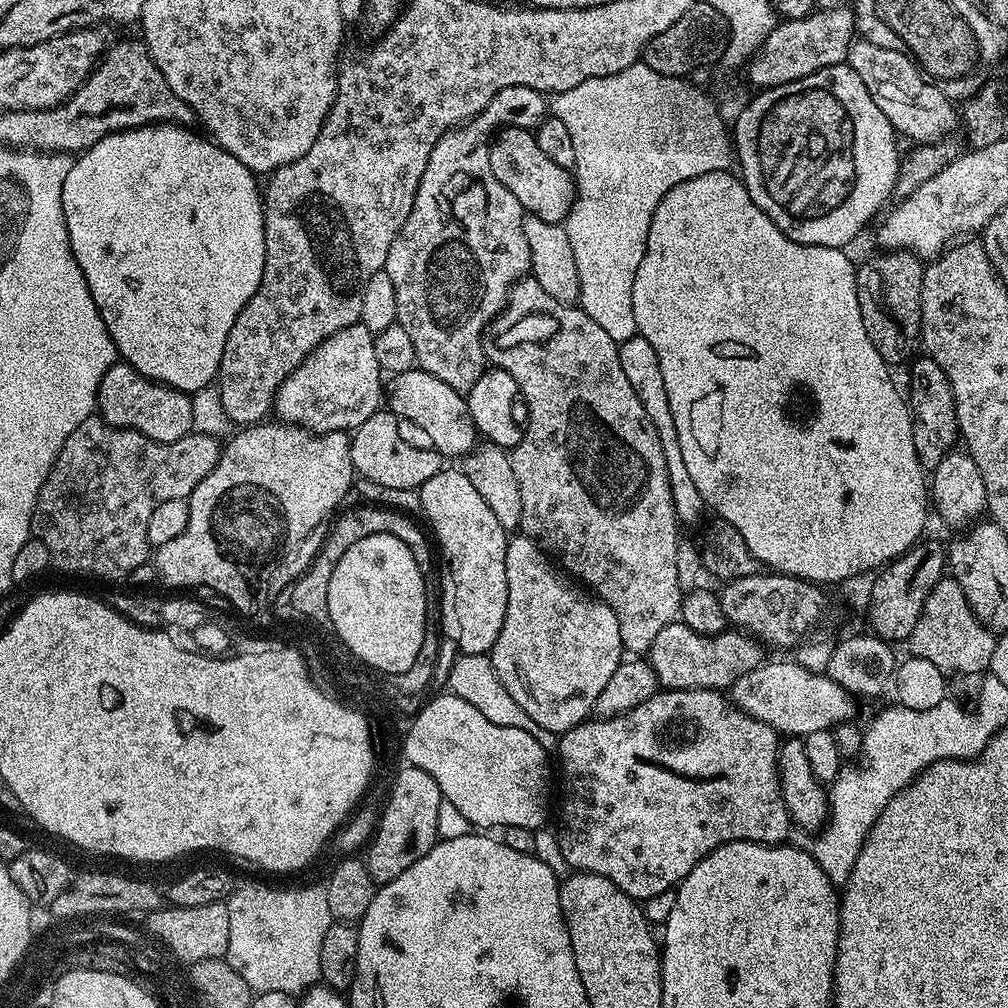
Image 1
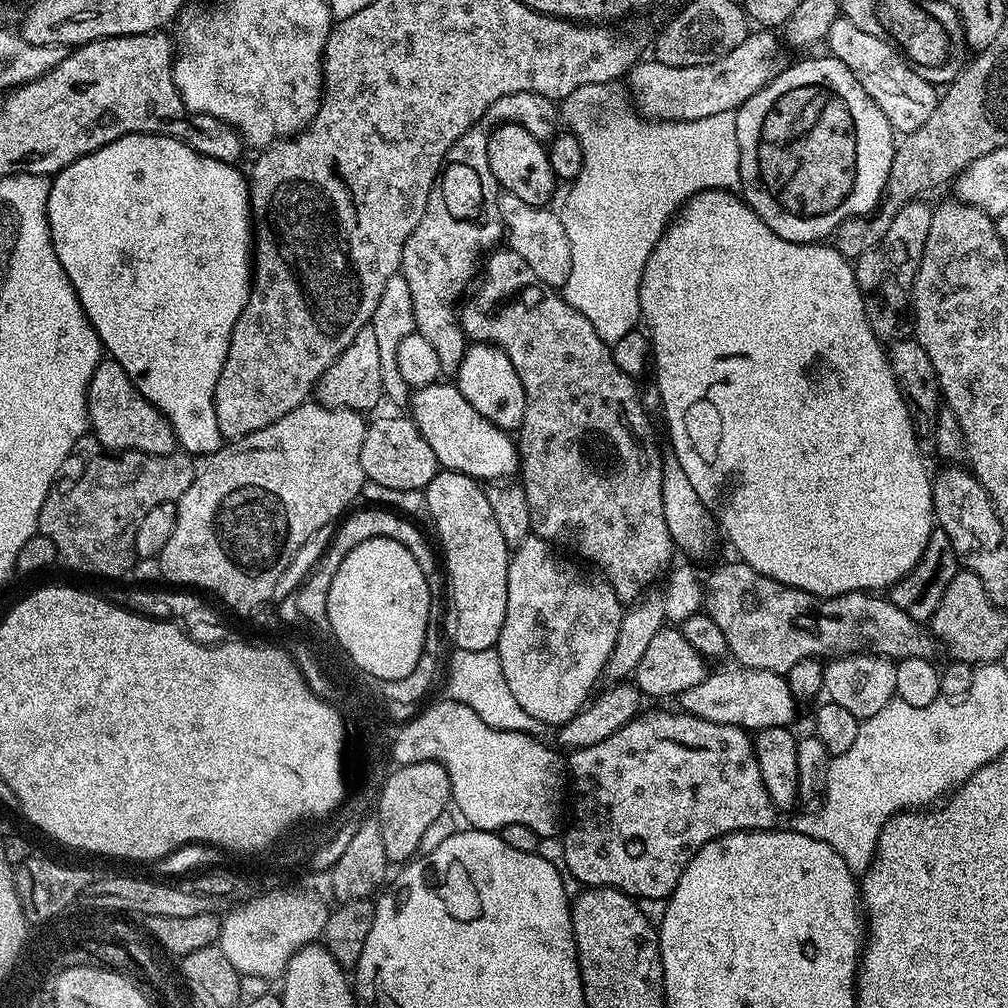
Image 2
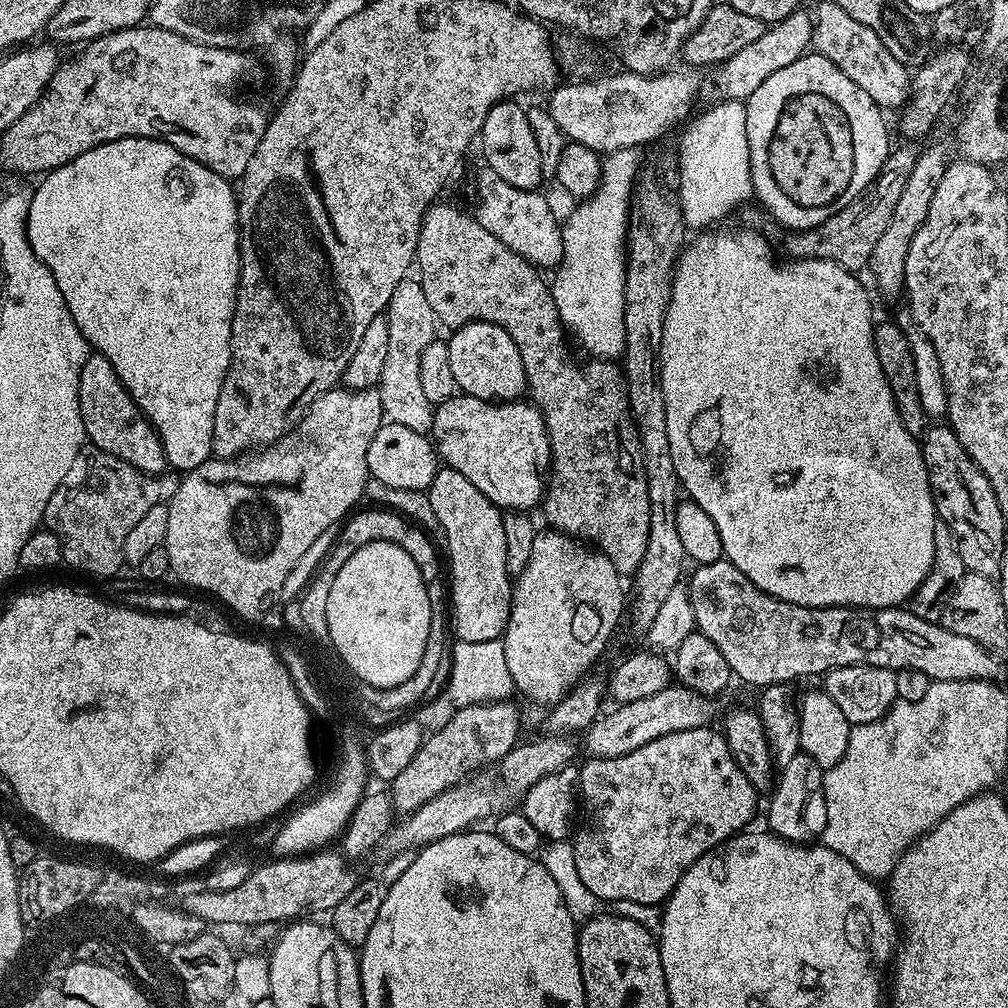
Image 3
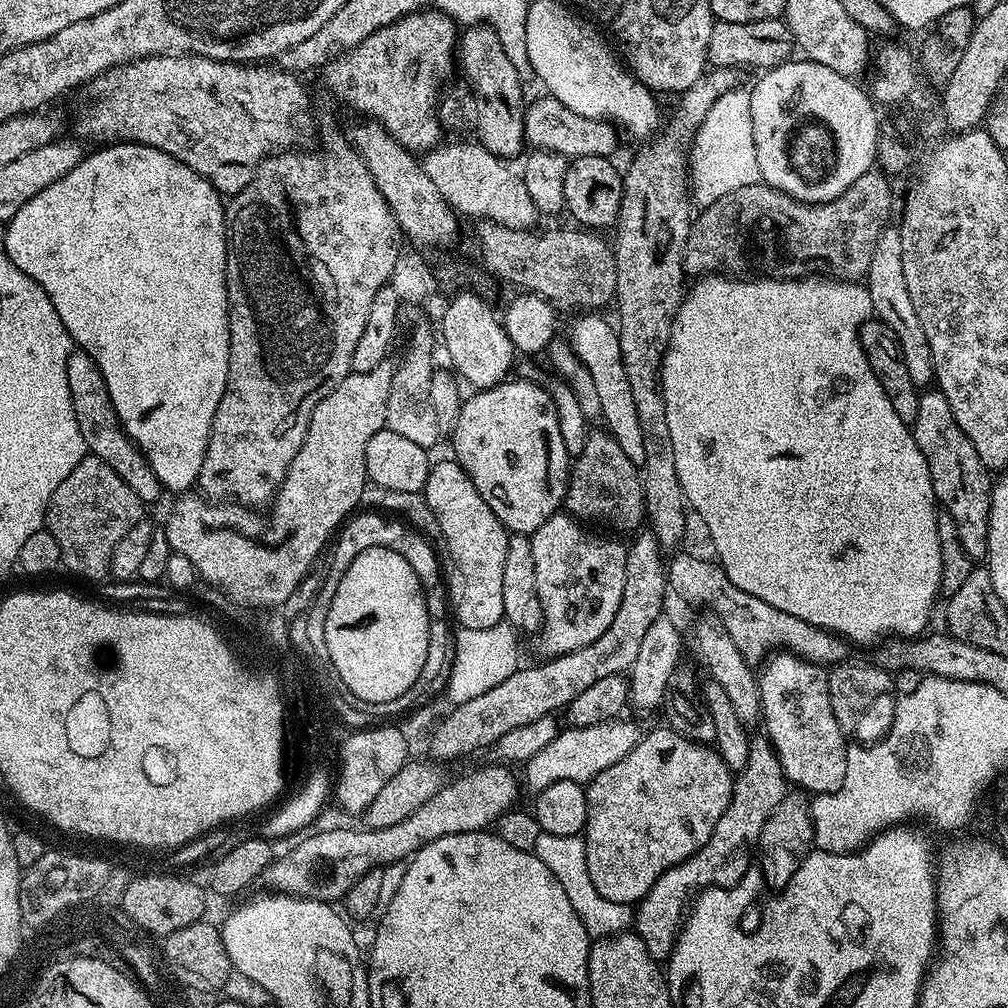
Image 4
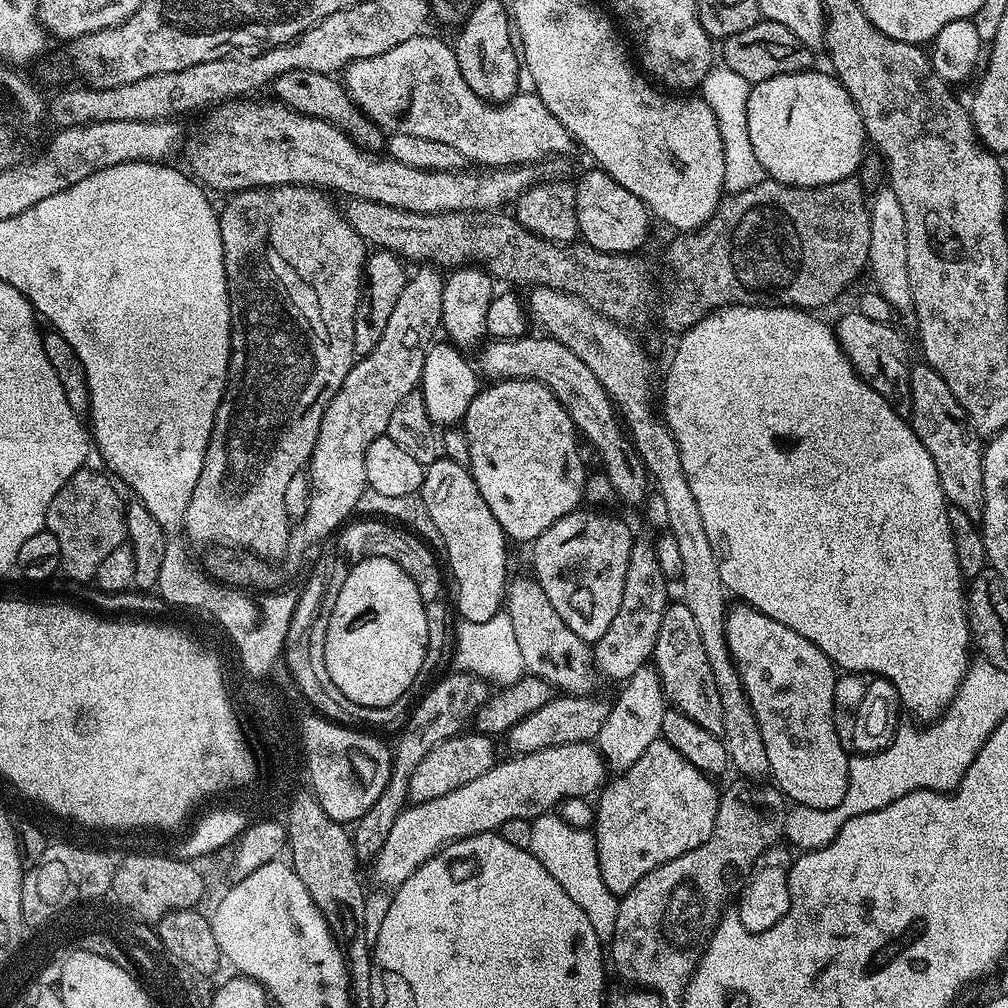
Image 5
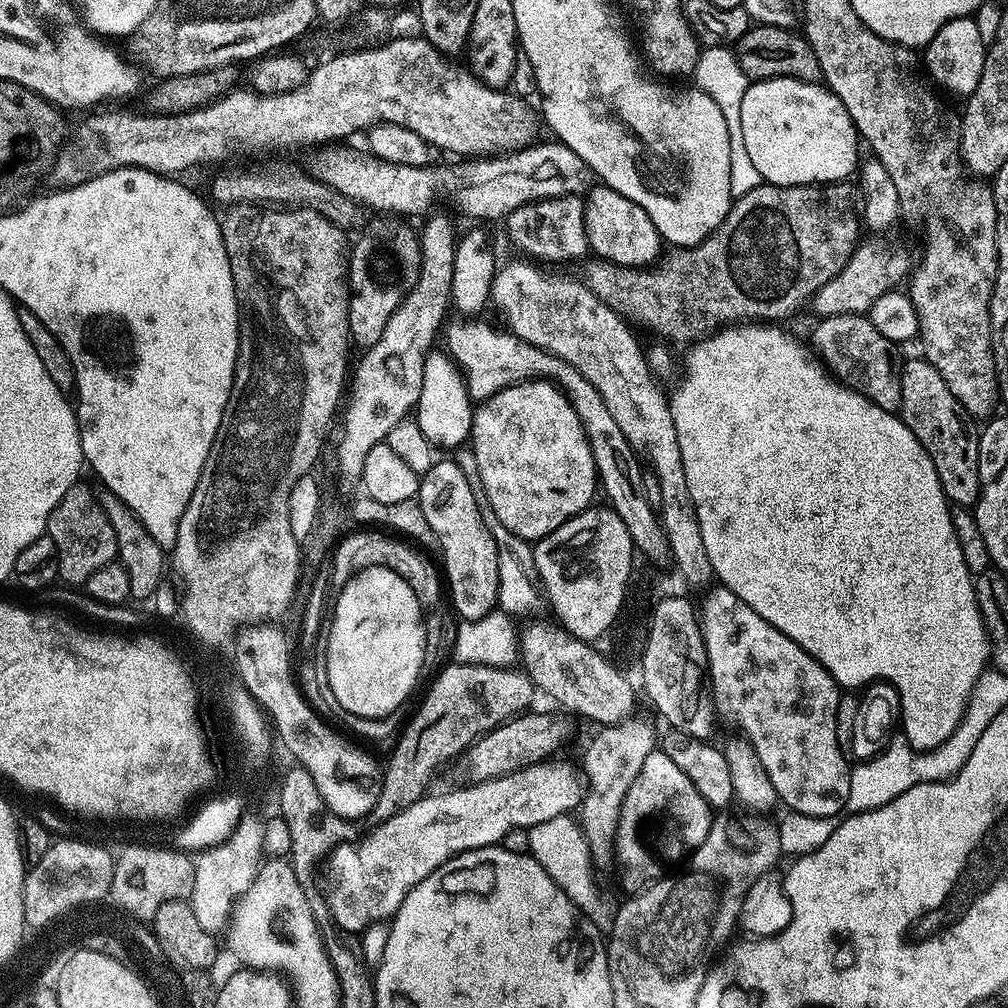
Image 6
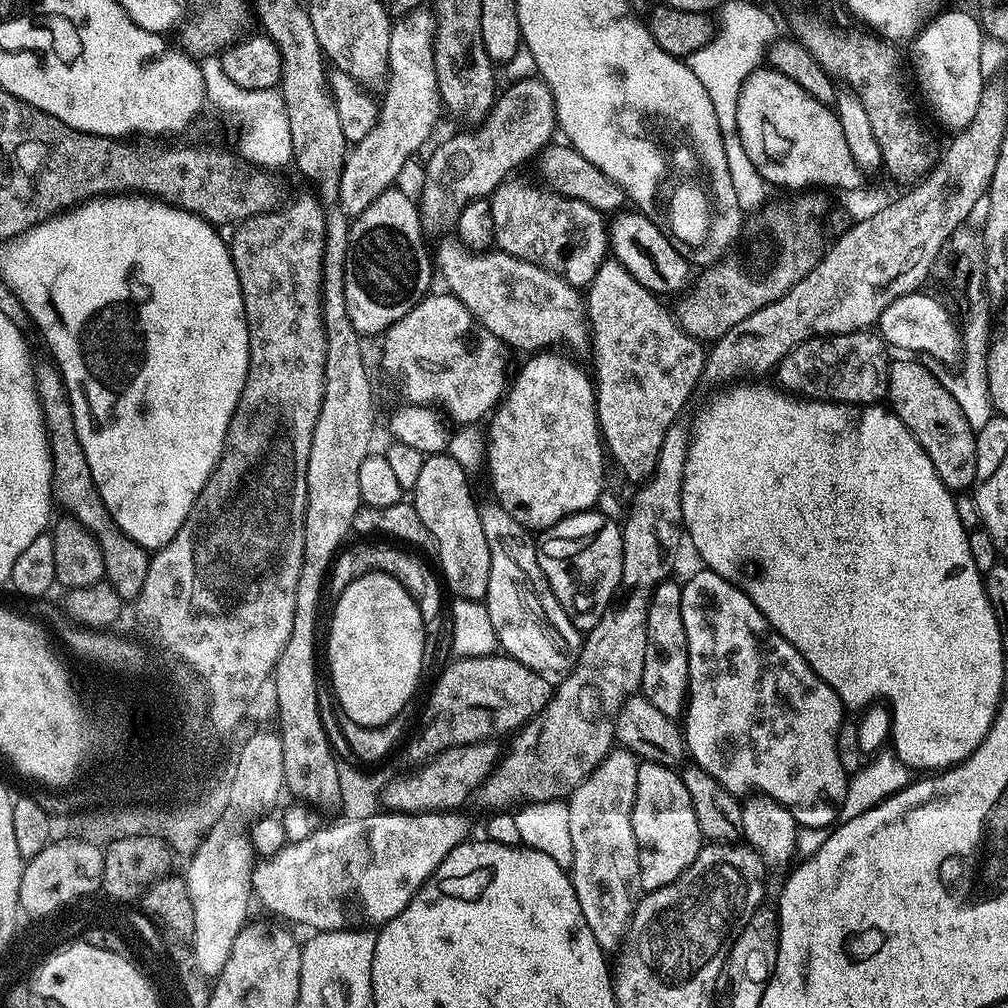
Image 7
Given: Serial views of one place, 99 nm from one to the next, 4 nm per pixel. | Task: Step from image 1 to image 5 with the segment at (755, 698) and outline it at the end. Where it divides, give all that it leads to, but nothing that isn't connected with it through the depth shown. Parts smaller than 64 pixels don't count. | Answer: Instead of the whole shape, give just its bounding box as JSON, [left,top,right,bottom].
[400,742,606,858]

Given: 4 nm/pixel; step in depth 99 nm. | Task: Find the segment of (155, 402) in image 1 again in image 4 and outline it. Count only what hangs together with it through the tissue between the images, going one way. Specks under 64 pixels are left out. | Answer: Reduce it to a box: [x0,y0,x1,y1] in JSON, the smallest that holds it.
[66,350,162,506]

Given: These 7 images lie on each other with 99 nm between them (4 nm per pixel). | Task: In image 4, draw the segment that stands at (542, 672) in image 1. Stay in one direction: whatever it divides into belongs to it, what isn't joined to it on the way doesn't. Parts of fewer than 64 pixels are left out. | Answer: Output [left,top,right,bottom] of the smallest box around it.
[530,514,627,658]

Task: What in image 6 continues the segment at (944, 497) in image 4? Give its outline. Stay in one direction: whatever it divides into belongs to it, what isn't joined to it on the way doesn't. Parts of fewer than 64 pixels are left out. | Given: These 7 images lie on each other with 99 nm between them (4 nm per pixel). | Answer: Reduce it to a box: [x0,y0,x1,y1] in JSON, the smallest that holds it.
[898,358,980,506]

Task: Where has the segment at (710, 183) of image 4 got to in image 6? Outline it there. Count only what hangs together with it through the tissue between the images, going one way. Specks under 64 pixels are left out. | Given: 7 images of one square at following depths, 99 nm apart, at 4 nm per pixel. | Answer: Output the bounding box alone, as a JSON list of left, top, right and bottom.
[694,47,762,197]

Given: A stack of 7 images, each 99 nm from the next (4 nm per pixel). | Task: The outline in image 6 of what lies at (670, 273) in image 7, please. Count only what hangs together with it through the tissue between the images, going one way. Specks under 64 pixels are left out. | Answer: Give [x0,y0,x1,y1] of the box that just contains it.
[584,187,662,268]

